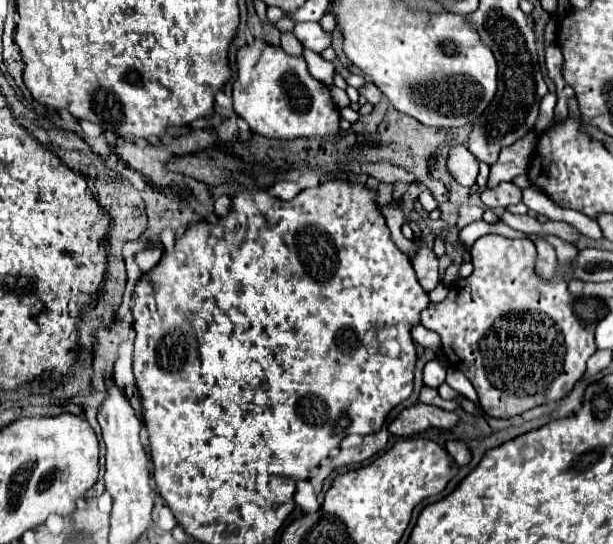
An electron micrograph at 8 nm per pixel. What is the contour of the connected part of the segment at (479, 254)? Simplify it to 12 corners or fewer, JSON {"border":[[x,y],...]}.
{"border":[[483,235],[421,311],[489,417],[571,393],[595,353],[529,239]]}

